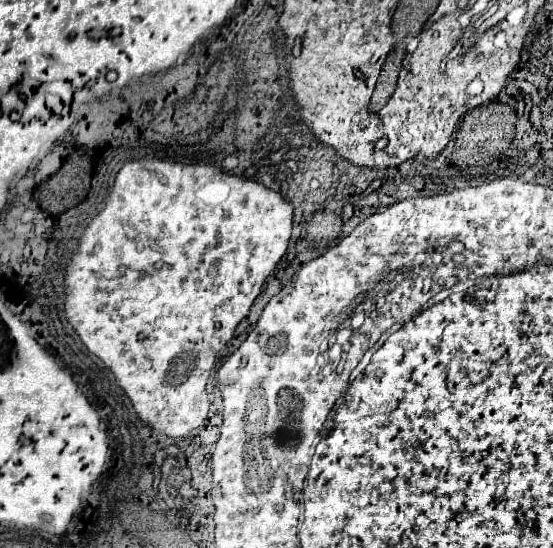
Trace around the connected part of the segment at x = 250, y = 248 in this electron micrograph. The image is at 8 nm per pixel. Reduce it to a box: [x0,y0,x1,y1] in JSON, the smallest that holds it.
[65,160,293,438]

